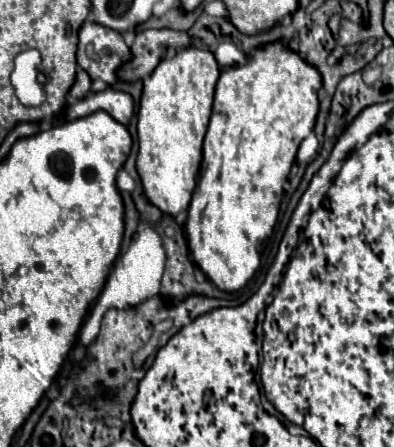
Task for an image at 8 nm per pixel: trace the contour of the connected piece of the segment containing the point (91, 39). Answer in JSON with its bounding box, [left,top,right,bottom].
[78,19,130,83]

